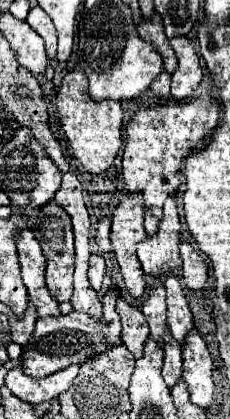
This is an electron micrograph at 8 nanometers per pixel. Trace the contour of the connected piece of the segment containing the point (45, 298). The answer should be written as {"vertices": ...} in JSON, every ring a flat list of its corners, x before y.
{"vertices":[[25,229,19,233,17,249,19,249,19,261,21,261,21,277,29,291,31,301,37,307,37,313,61,317,59,303,49,295,49,289,45,285,45,257,31,229]]}

